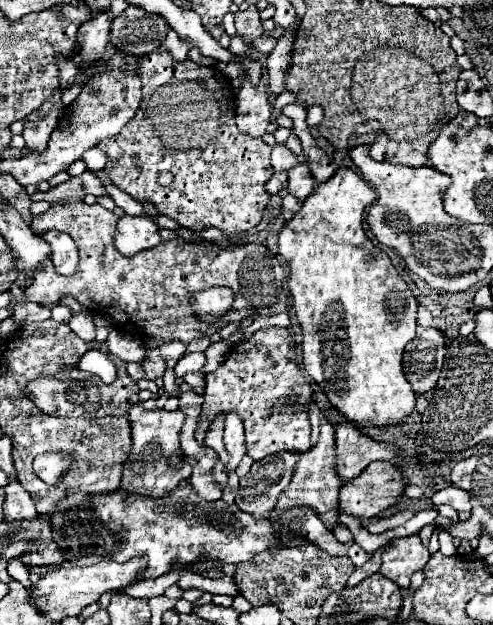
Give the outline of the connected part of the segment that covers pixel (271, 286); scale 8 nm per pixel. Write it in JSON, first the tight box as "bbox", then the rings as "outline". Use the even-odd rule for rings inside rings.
{"bbox":[25,201,289,345],"outline":[[[83,201],[57,203],[57,205],[51,205],[47,213],[33,217],[31,229],[37,237],[43,237],[47,231],[69,233],[69,237],[77,243],[77,249],[79,249],[79,265],[73,277],[65,277],[65,275],[59,275],[53,269],[53,263],[47,259],[43,265],[39,265],[39,269],[33,275],[33,283],[25,289],[27,301],[37,305],[53,305],[53,303],[59,303],[59,299],[63,297],[73,297],[91,313],[105,313],[113,317],[117,329],[121,331],[129,331],[129,333],[145,335],[153,339],[179,339],[185,345],[191,339],[201,335],[201,331],[197,331],[197,325],[201,323],[201,319],[189,313],[189,301],[187,301],[189,293],[197,289],[225,285],[235,291],[233,309],[225,317],[221,317],[221,321],[241,321],[249,315],[275,315],[287,309],[289,291],[285,285],[285,269],[269,253],[267,247],[255,245],[255,243],[239,243],[239,245],[231,245],[229,249],[221,249],[213,243],[186,243],[181,237],[176,236],[173,240],[161,242],[156,247],[145,250],[145,253],[139,253],[137,257],[125,257],[113,245],[113,235],[118,219],[115,213],[103,209],[101,205],[97,203],[87,205]]]}

